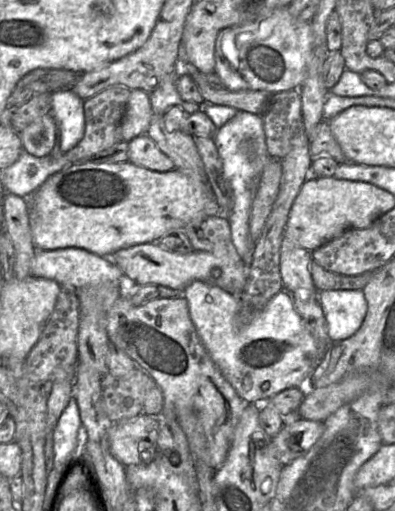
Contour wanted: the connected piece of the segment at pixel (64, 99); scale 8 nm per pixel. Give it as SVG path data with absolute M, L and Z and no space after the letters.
M71 89L54 91L51 93L50 114L58 130L57 150L66 153L84 136L84 100Z

